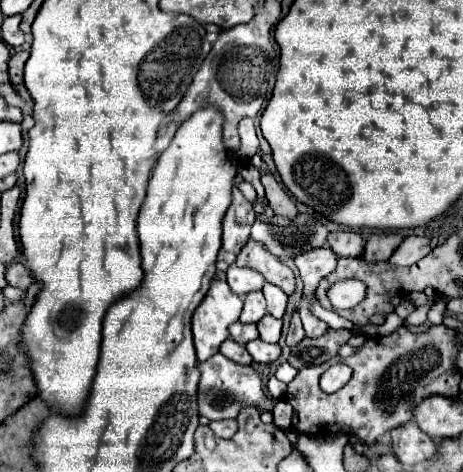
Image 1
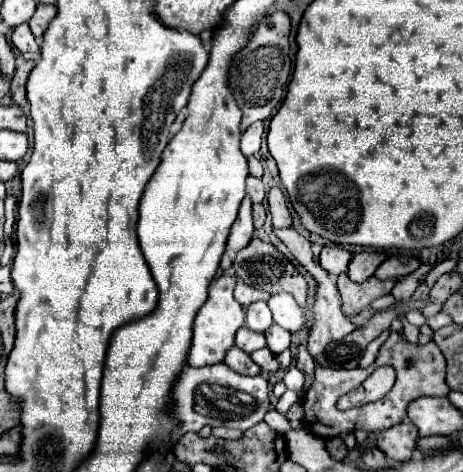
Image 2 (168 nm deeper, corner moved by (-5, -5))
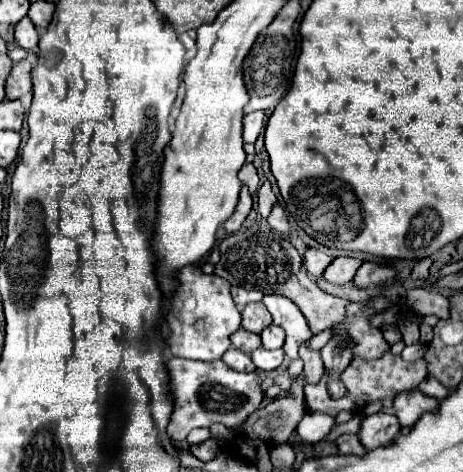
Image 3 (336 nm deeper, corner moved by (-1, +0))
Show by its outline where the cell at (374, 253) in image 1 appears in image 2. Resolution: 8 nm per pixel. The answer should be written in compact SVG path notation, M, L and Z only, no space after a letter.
M358 252L352 256L350 264L348 264L348 272L346 276L352 282L364 282L366 278L370 278L374 274L374 270L380 266L380 262L386 256L380 252Z

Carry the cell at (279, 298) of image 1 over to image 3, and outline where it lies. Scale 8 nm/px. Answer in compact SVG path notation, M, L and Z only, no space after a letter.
M266 295L262 303L268 307L274 325L280 325L286 331L286 343L282 347L285 355L291 359L299 358L298 345L312 337L310 327L306 325L306 317L302 317L302 311L282 295Z

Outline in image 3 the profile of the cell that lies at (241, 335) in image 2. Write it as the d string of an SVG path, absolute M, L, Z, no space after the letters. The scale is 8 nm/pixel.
M242 327L236 333L232 333L230 341L232 341L232 347L240 349L242 353L252 353L254 349L258 349L262 345L258 333L250 333L250 331L242 329Z

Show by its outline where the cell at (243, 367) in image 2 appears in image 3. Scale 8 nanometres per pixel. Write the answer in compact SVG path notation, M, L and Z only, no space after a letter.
M230 347L230 349L222 355L222 361L224 361L228 367L232 367L234 371L246 371L246 373L256 371L250 355L246 355L246 353L242 353L242 351L234 349L234 347Z

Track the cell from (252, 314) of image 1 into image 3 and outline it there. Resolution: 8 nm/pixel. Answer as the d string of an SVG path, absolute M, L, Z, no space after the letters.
M250 303L242 311L242 327L252 333L260 333L272 323L268 309L262 303Z

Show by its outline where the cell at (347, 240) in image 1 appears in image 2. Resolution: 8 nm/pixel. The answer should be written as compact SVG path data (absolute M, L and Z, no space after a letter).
M326 244L320 252L318 262L330 276L340 276L342 272L346 272L350 258L352 258L352 254L346 248L342 248L338 244Z

